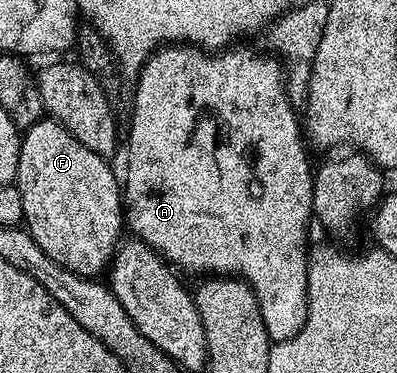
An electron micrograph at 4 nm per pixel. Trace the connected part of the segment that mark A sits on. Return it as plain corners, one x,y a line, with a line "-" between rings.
165,45
153,52
141,67
139,78
136,80
137,92
133,95
133,120
129,123
129,164
125,167
125,175
123,171
123,215
127,220
129,227
136,238
141,239
148,245
151,250
156,251
165,262
172,265
178,272
190,271
196,277
236,277
246,280
253,291
257,294
257,300
261,303
261,312
263,313
263,321
267,325
267,333
273,343
282,343
291,337
295,337
303,329
303,325
307,321
308,309
308,254
307,244
305,245
305,222
311,219
313,215
313,176
314,168
309,168
309,155
306,140
303,138
303,127
299,122
298,112
289,102
288,93
286,91
286,72
283,70
283,63
280,58
274,57
272,54
260,55
257,51
252,51
249,47
241,47
242,45
233,45
228,49
222,49
216,53
206,53
200,47
192,45

